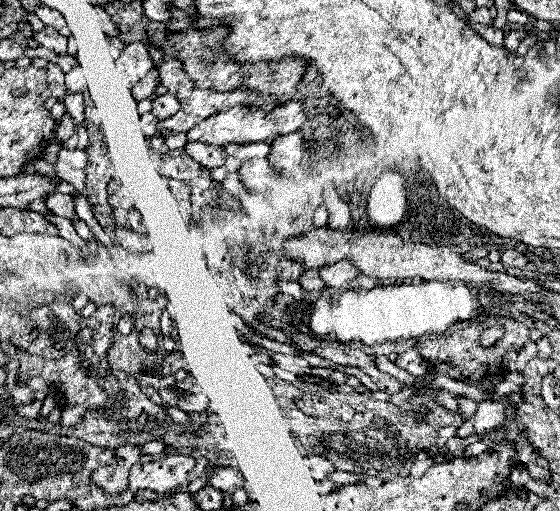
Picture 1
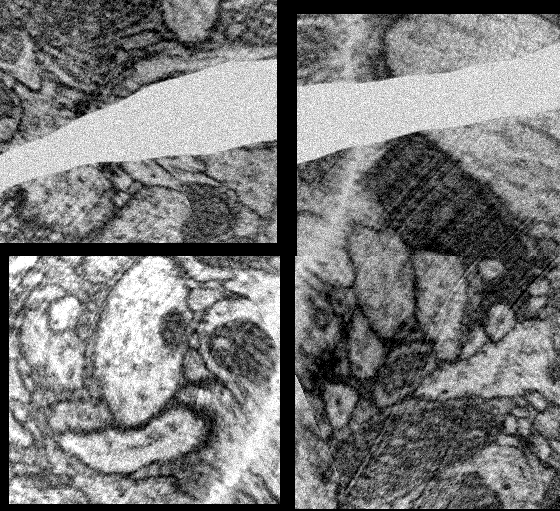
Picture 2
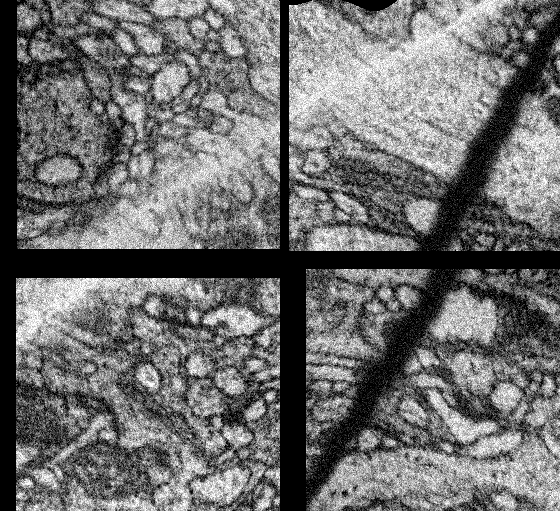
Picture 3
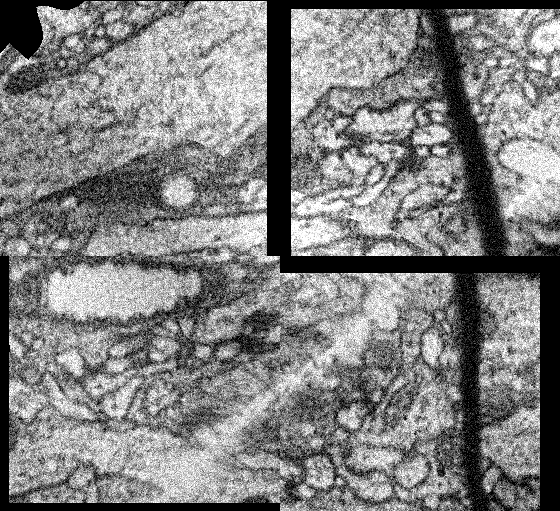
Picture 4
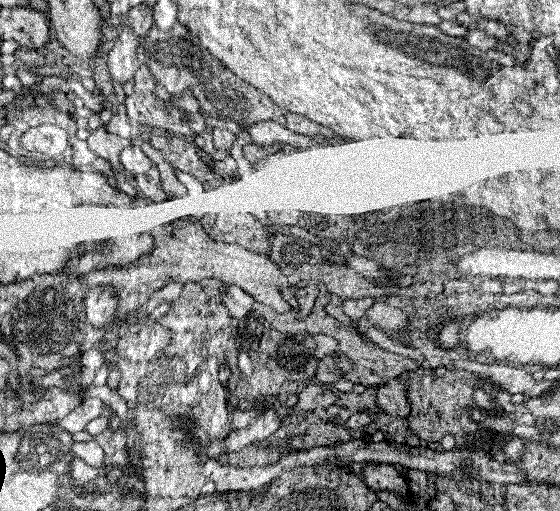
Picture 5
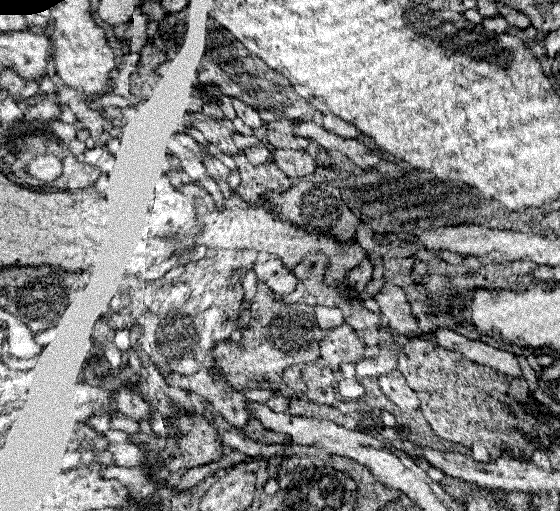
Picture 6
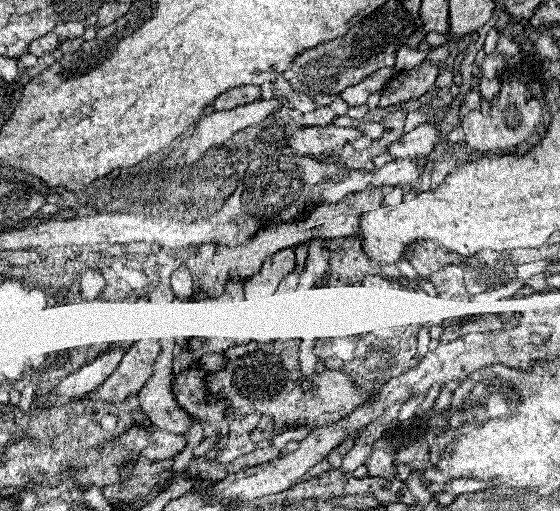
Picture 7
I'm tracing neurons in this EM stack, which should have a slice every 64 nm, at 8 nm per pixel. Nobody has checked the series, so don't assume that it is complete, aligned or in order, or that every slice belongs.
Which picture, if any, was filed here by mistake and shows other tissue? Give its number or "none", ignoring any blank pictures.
2

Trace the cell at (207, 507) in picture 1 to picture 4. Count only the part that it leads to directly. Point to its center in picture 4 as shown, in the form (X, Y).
(318, 474)

